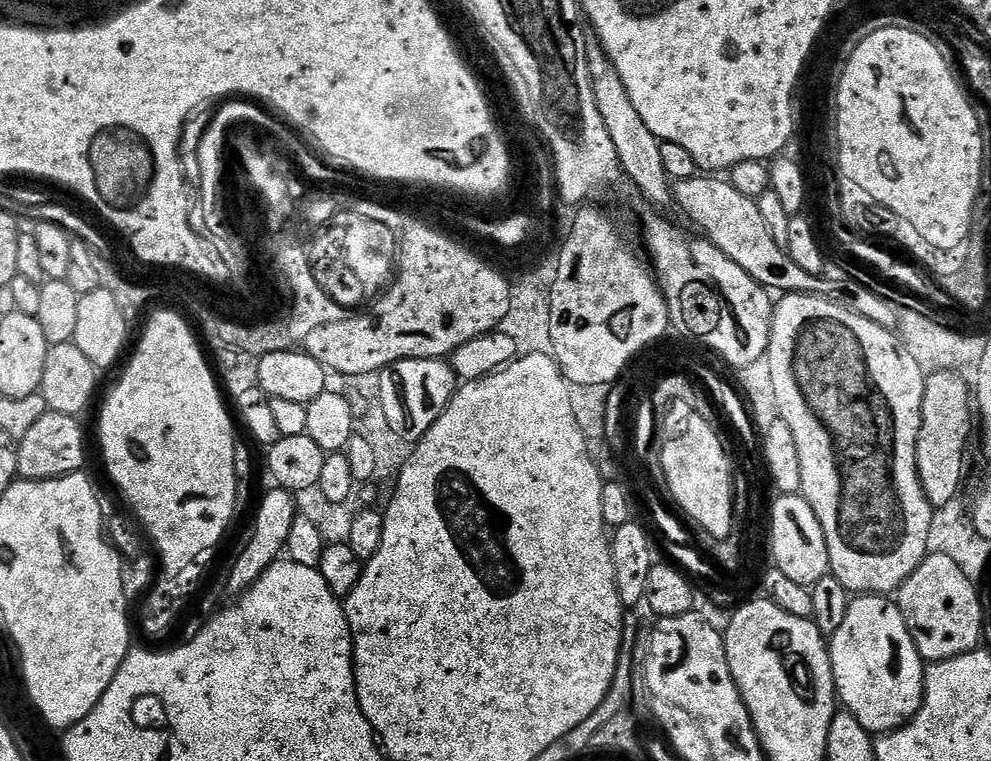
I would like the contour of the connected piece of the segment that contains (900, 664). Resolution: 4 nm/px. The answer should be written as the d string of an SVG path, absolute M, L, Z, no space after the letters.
M863 594L853 597L849 601L841 629L835 631L828 645L837 697L845 711L854 714L854 718L857 718L867 732L881 736L903 727L916 716L921 708L921 702L924 701L926 664L914 646L914 640L910 637L909 628L902 618L899 605L893 599Z

